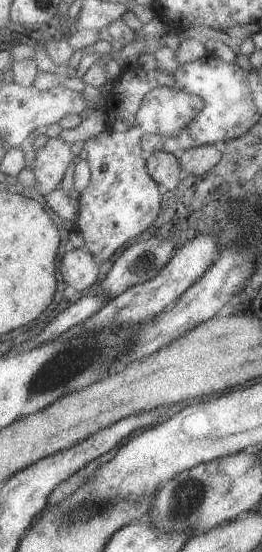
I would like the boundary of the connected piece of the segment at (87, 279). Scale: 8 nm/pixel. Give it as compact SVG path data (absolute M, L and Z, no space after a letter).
M71 248L61 259L61 275L74 290L84 291L100 279L100 261L89 250Z

